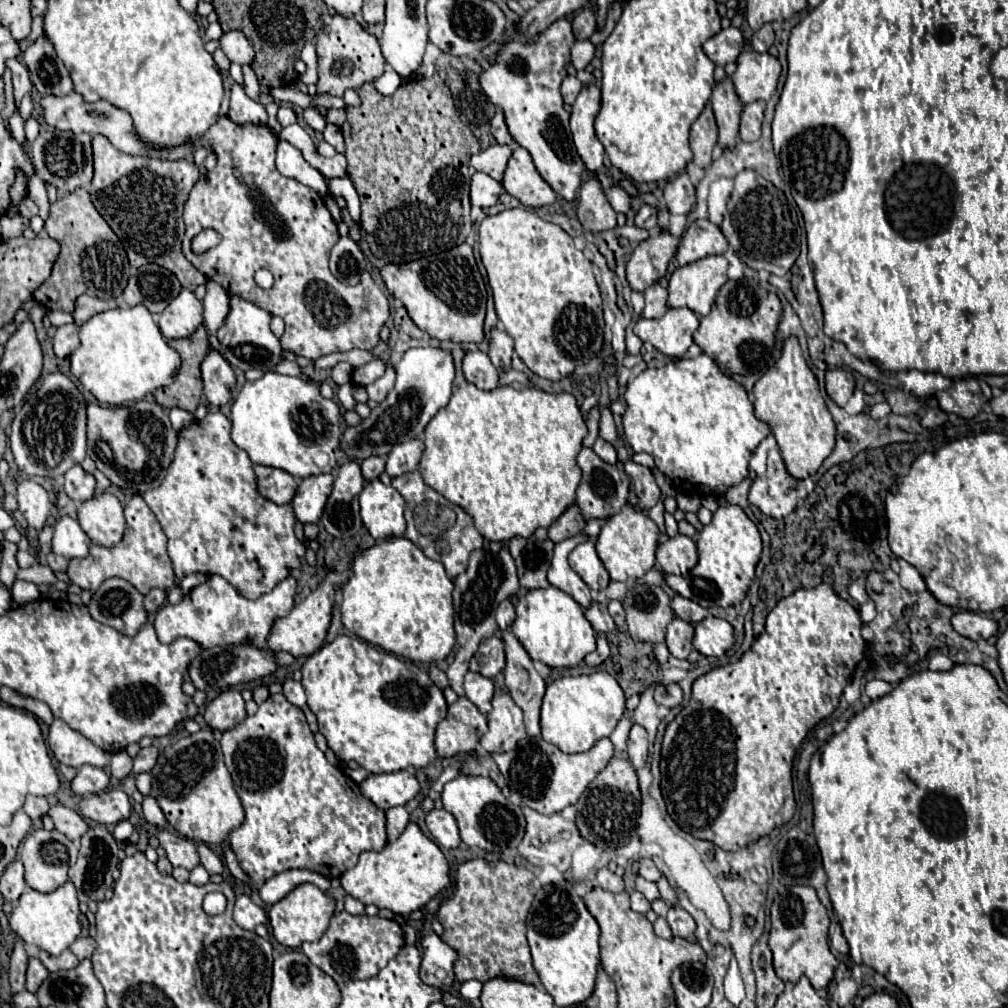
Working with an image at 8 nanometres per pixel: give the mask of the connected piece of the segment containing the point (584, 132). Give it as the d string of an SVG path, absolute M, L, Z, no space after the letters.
M584 86L572 108L570 128L576 150L586 170L596 174L604 166L604 146L594 134L594 118L600 110L600 90L596 86Z

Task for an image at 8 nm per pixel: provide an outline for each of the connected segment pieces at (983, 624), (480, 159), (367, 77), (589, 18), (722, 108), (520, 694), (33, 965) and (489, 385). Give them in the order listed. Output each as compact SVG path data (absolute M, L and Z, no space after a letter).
M956 612L952 616L952 626L960 636L966 636L970 640L988 640L998 630L996 620L980 616L976 612Z
M494 144L488 146L486 150L478 152L476 156L472 156L472 168L490 174L496 180L502 180L504 170L506 170L506 162L512 156L512 148L504 146L504 144Z
M334 16L316 38L318 52L318 92L328 92L332 96L342 96L348 88L360 88L366 82L374 82L384 74L384 56L380 52L378 40L368 34L354 18Z
M588 8L576 12L576 16L572 20L572 30L574 30L576 40L588 40L594 34L594 30L596 30L596 16L594 16L594 12L588 10Z
M726 78L714 86L712 92L712 110L716 116L718 124L718 144L722 150L732 150L738 140L738 124L740 124L740 114L742 114L742 104L734 94L732 82Z
M510 630L502 632L502 640L506 646L506 668L504 668L506 686L510 690L512 700L524 712L526 732L530 736L538 736L540 734L540 706L542 706L542 698L546 692L546 684L542 676L536 672L522 644L516 640L516 636Z
M30 958L28 962L28 972L26 972L26 990L36 992L38 986L42 984L42 980L48 976L50 972L44 968L44 964L40 964L38 958Z
M468 352L462 360L462 372L468 382L476 384L480 390L496 390L500 386L500 370L492 364L486 352Z

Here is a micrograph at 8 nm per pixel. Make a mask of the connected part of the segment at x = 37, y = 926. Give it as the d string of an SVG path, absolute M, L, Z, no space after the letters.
M72 882L58 886L54 892L36 892L34 888L26 888L18 900L18 906L10 914L10 928L26 942L34 944L40 950L46 950L52 956L58 956L66 950L80 934L78 922L78 898Z

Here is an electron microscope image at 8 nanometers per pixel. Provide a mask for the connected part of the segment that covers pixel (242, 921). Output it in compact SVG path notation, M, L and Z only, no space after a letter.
M240 896L236 898L236 906L234 906L234 920L240 928L244 930L254 930L260 924L268 924L266 912L256 906L248 896Z

